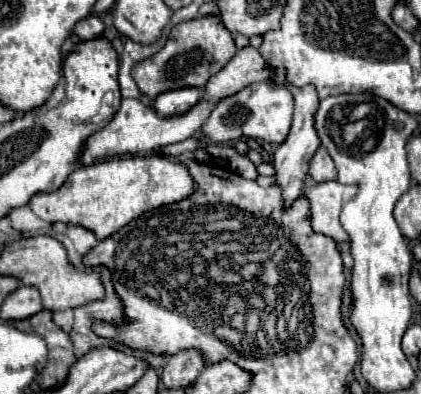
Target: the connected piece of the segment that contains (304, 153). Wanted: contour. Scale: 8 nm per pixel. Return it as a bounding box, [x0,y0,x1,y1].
[274,83,320,205]

